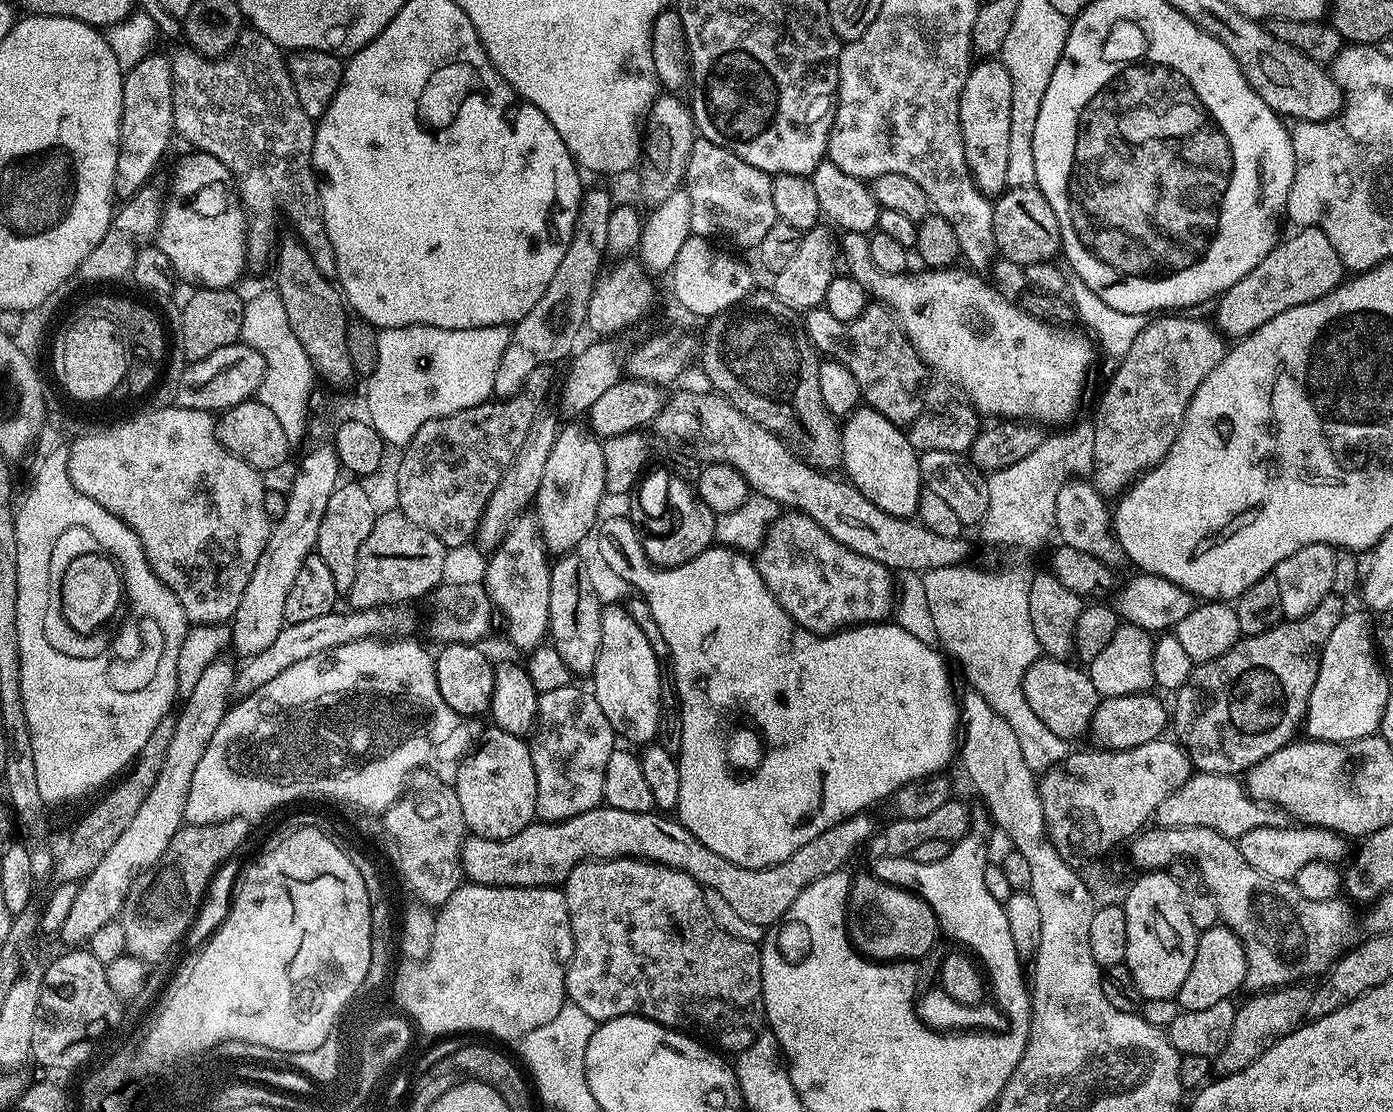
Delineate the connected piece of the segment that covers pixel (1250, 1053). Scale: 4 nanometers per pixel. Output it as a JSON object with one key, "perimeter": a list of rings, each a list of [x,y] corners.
{"perimeter":[[[1300,982],[1252,994],[1244,1005],[1241,1003],[1236,1009],[1234,1030],[1230,1030],[1230,1042],[1214,1057],[1215,1071],[1220,1074],[1241,1072],[1246,1070],[1246,1066],[1258,1062],[1258,1058],[1262,1058],[1262,1054],[1266,1054],[1266,1050],[1270,1050],[1276,1040],[1290,1034],[1309,1019],[1311,1001],[1312,988]]]}

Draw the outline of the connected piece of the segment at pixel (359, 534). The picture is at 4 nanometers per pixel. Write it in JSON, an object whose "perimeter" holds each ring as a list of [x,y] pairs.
{"perimeter":[[[337,483],[334,494],[330,494],[330,502],[326,502],[326,514],[322,518],[322,526],[318,526],[318,538],[314,549],[315,555],[326,562],[330,574],[334,577],[337,593],[347,594],[350,586],[354,586],[354,574],[358,570],[358,550],[362,550],[362,542],[366,542],[366,534],[374,526],[378,515],[378,507],[372,496],[363,488],[363,483]]]}

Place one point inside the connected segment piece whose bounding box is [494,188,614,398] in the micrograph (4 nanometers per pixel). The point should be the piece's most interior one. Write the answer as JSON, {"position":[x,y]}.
{"position":[547,335]}

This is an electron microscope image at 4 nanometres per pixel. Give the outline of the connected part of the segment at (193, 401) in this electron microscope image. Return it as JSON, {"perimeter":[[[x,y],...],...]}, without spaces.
{"perimeter":[[[243,342],[222,346],[222,350],[214,350],[214,354],[185,363],[183,366],[185,368],[176,380],[175,407],[206,410],[213,414],[219,414],[225,408],[233,408],[253,399],[259,393],[268,369],[266,358]]]}

